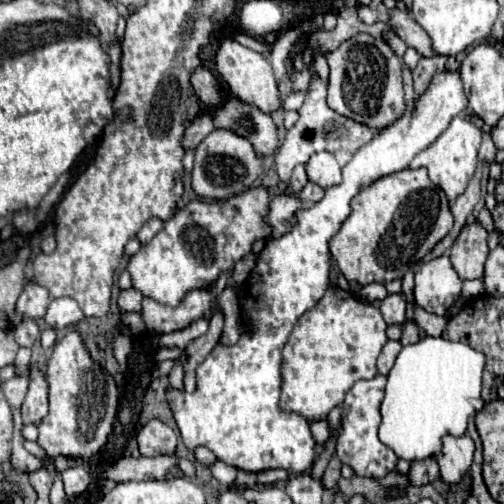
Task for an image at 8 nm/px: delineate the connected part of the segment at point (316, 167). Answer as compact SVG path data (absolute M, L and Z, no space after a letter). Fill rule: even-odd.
M330 152L314 154L306 164L306 172L308 172L308 180L322 188L336 186L342 180L340 166L338 166L334 154L330 154Z

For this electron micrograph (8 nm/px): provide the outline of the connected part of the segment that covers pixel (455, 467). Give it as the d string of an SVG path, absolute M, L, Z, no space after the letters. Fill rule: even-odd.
M468 434L444 436L442 452L436 456L440 464L440 476L446 484L456 484L468 472L474 458L474 442Z

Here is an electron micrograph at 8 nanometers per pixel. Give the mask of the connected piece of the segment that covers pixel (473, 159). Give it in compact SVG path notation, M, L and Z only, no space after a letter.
M456 116L450 126L438 136L438 140L428 146L426 150L422 150L412 162L410 168L418 168L424 166L428 170L430 180L440 186L444 190L444 194L448 196L448 200L456 200L468 186L468 182L474 176L474 170L478 166L478 148L480 148L480 140L482 140L482 132L478 130L478 126L474 126L468 118L464 116Z

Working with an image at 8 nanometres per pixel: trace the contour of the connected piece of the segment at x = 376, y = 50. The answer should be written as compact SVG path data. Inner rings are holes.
M358 34L352 40L346 40L340 44L340 48L326 54L328 66L330 66L330 82L328 82L328 106L342 116L348 116L350 120L356 120L358 124L368 124L370 128L388 128L388 124L394 124L404 112L404 88L402 88L402 62L392 52L392 48L378 36L370 34Z

